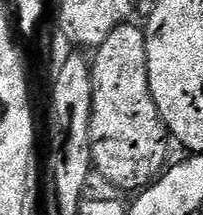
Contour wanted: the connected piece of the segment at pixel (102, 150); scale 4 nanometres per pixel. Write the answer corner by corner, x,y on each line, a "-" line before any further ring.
124,24
113,28
113,32
109,32
109,36
102,44
94,51
95,58
91,62
91,83
95,85
93,88
93,102
95,104
95,112
91,117
91,160
94,169
107,182
112,182
115,186
120,186
123,190
135,190
134,192
142,191
144,188
151,185
156,178
160,177
168,169
169,161
167,157
171,154
172,143
169,141
167,133
167,125
163,122
163,116
157,104
153,92
149,88
149,60
147,59
147,36
142,25
131,26
132,24

